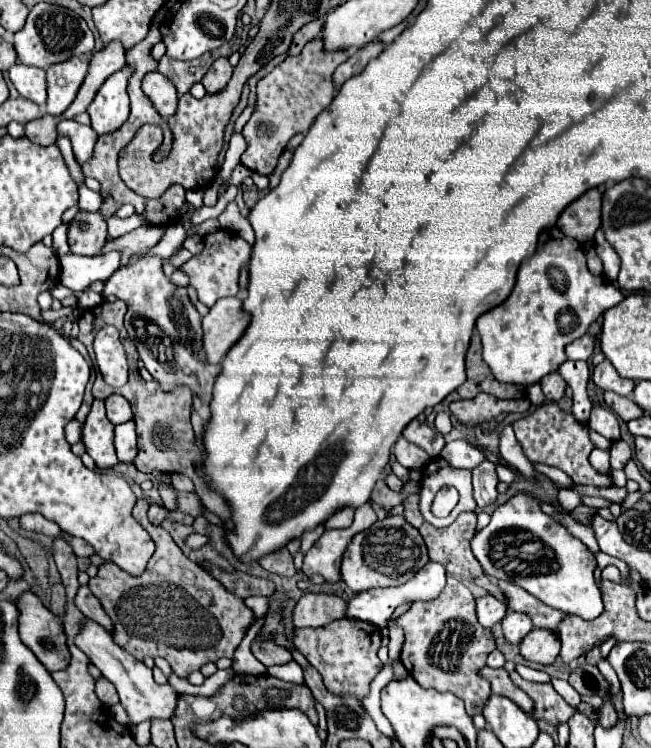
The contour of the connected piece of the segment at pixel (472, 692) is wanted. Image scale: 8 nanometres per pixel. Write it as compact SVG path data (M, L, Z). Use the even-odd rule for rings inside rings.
M447 578L443 592L429 602L413 602L411 610L399 620L393 620L405 630L405 644L399 660L407 672L423 686L439 692L453 692L463 698L469 716L483 710L491 696L491 686L479 676L487 656L495 650L495 638L491 630L481 628L475 616L475 598L467 586L455 578Z

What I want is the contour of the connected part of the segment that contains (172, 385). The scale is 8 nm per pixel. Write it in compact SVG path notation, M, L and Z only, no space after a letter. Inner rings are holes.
M145 256L139 260L121 266L105 286L105 296L113 294L115 298L127 304L125 328L127 336L135 342L141 360L149 374L159 382L163 392L173 392L177 386L189 386L207 404L211 402L211 392L215 378L221 372L219 364L209 364L203 350L203 330L201 316L191 304L187 288L175 286L163 274L163 258Z

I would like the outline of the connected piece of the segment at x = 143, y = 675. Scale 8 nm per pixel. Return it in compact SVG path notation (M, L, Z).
M85 620L85 628L77 636L75 644L89 656L89 660L101 670L101 674L117 688L121 704L131 718L129 724L131 728L147 718L161 718L161 720L173 718L177 708L177 692L169 684L157 684L153 680L151 670L141 660L129 656L127 652L121 652L121 648L113 642L111 634L103 626L99 626L93 620Z

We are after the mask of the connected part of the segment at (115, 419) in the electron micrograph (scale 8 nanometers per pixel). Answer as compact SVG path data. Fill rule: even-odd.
M111 394L105 400L105 408L107 408L107 418L109 418L111 424L121 424L121 422L127 422L127 420L133 420L129 402L119 394Z

